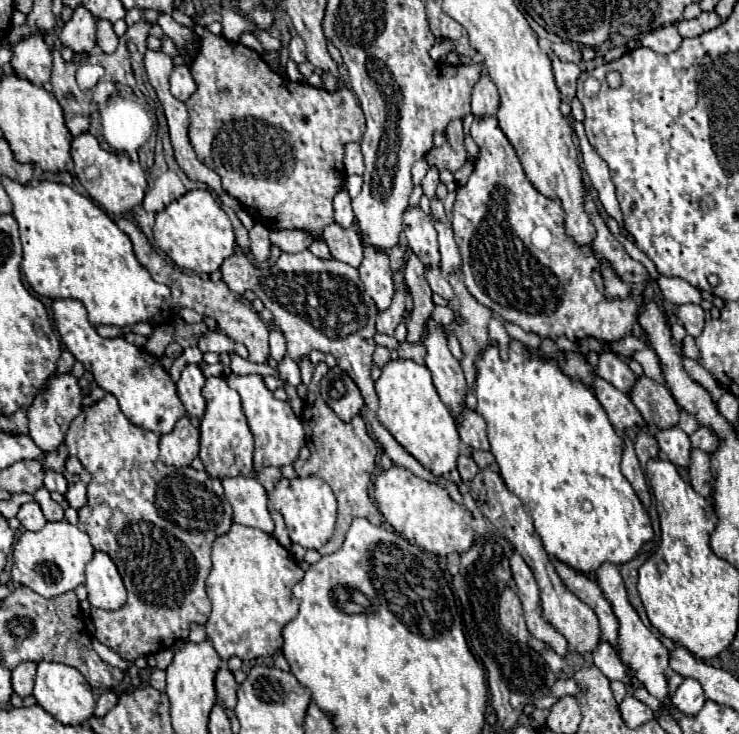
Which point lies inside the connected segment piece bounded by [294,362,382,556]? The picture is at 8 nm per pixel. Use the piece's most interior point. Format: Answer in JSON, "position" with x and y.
{"position":[343,455]}

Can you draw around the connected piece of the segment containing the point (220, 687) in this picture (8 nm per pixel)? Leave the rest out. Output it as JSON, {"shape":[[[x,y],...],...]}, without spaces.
{"shape":[[[226,662],[220,666],[218,674],[216,674],[216,696],[218,696],[218,702],[224,706],[224,708],[234,708],[236,706],[236,690],[238,690],[238,684],[232,676],[232,672],[228,670]]]}

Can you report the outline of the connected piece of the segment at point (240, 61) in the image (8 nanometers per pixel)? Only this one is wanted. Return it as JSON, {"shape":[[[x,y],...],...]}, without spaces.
{"shape":[[[208,28],[204,30],[204,34],[200,36],[200,50],[196,54],[196,58],[190,64],[194,82],[196,82],[196,92],[186,100],[186,108],[190,114],[190,142],[196,150],[196,156],[200,162],[204,162],[208,168],[212,168],[214,172],[218,172],[218,176],[222,178],[222,186],[224,190],[234,196],[240,204],[246,206],[246,210],[250,214],[256,214],[268,230],[306,230],[310,234],[314,234],[314,238],[322,240],[322,228],[334,222],[334,210],[332,210],[332,198],[336,196],[336,192],[344,186],[344,146],[348,142],[360,142],[362,134],[364,134],[364,114],[360,110],[360,104],[356,102],[354,94],[348,88],[340,88],[336,92],[328,92],[324,88],[314,88],[310,84],[296,84],[288,78],[282,78],[278,72],[274,72],[258,52],[248,50],[246,46],[238,44],[238,42],[230,42],[224,36],[216,36],[212,34]]]}

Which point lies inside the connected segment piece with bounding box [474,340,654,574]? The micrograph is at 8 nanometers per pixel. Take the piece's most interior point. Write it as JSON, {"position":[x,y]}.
{"position":[557,451]}

